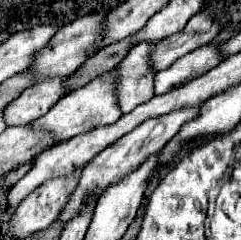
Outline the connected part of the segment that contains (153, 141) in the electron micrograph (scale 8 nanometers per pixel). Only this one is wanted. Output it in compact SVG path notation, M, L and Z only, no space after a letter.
M200 103L200 105L196 105L196 107L182 107L182 109L176 109L176 111L166 113L166 115L150 117L150 119L146 119L144 123L140 123L138 127L134 127L134 131L126 133L122 139L118 139L116 143L112 143L110 147L106 147L102 153L98 153L98 155L82 169L82 177L80 177L80 183L78 183L78 191L74 193L74 199L66 205L66 211L62 211L62 221L66 223L68 219L72 219L72 215L76 215L76 211L78 211L80 205L82 205L82 201L86 199L86 191L90 191L90 187L94 187L94 183L98 183L98 187L100 187L98 195L100 195L110 183L114 183L114 179L122 179L122 175L126 175L126 171L134 171L134 167L138 167L138 163L140 163L146 155L150 155L150 153L162 149L162 147L180 131L180 127L182 127L184 123L196 119L196 117L200 115L200 111L202 111L202 105L204 105L204 103Z

